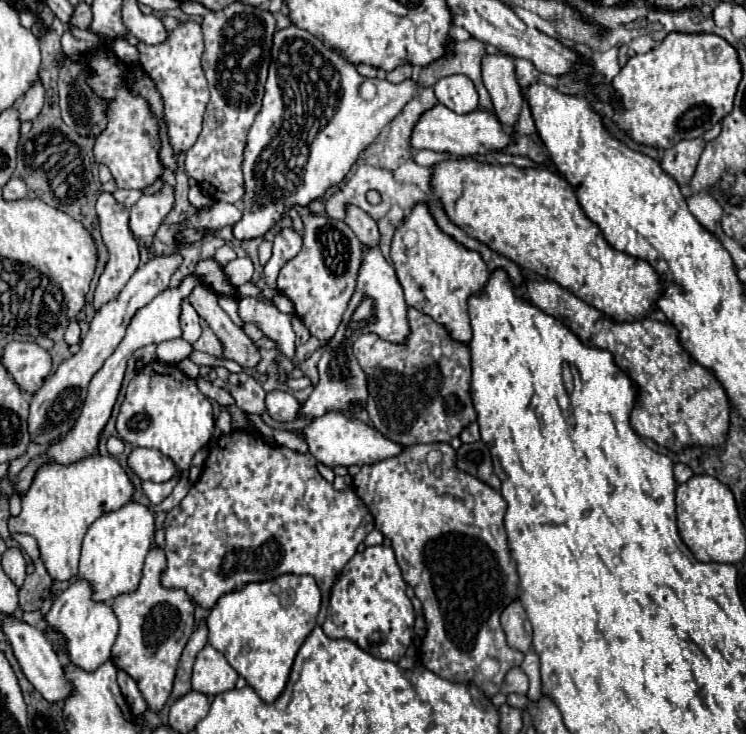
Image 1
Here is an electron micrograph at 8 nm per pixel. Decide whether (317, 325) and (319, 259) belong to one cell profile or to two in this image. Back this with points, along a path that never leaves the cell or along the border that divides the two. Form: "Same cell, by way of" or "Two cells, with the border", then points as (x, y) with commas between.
Same cell, by way of (321, 292)

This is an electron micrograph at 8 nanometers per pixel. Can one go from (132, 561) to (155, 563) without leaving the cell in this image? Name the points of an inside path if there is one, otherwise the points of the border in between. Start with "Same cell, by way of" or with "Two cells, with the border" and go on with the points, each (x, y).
Two cells, with the border (110, 604), (114, 598), (117, 598), (117, 595), (135, 591), (142, 577), (146, 556), (153, 545)

